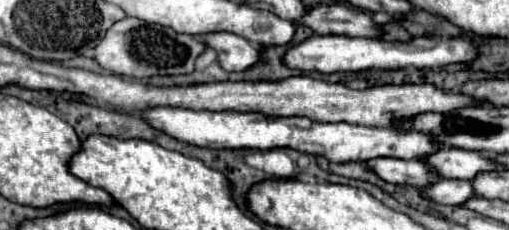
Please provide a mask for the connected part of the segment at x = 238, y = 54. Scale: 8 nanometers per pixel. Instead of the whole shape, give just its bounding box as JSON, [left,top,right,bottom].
[204,32,262,72]

